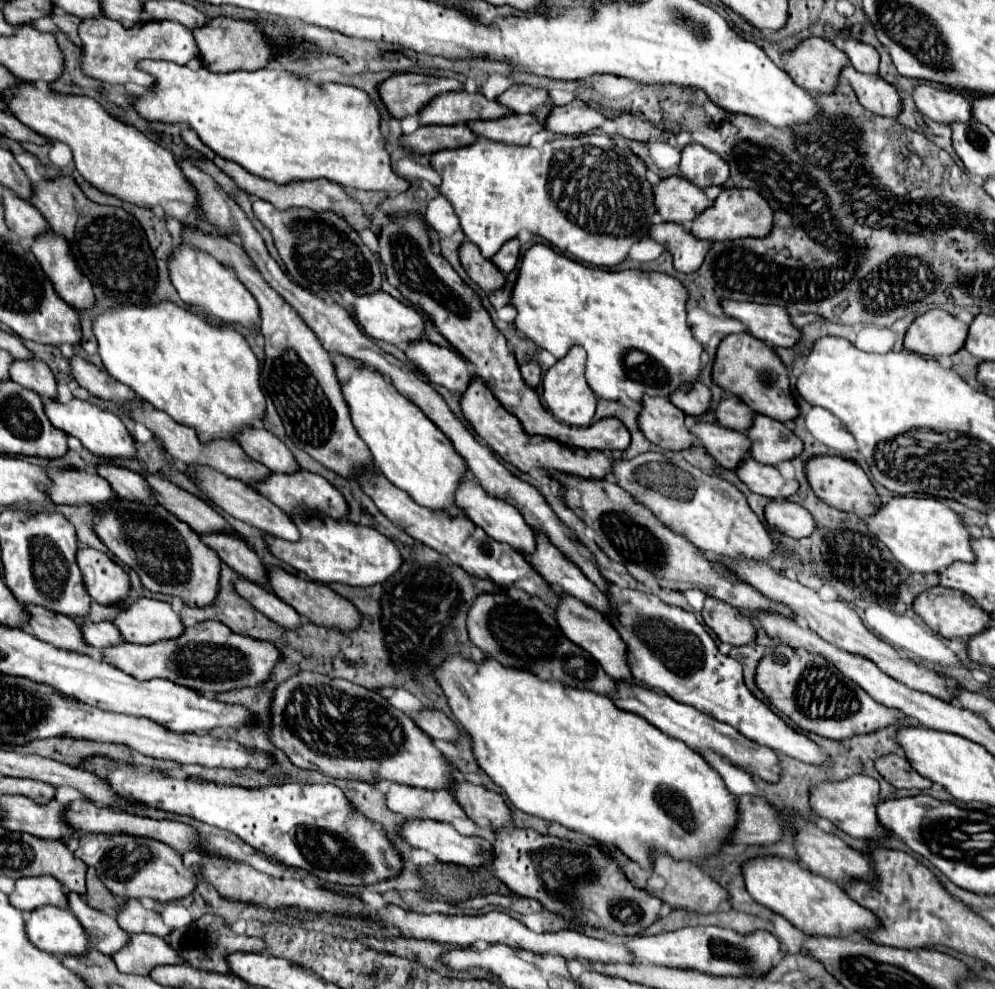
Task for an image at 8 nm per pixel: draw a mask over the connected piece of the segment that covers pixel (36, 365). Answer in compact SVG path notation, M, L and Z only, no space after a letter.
M40 359L14 361L14 365L10 367L10 377L14 383L24 385L26 389L32 389L34 393L38 393L44 401L58 399L56 379L54 379L50 367Z

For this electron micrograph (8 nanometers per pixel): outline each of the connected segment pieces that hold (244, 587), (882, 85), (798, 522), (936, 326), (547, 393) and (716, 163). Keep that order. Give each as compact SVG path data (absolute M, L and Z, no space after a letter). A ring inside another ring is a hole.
M242 577L234 585L244 599L248 599L260 613L264 613L284 629L298 629L298 625L302 625L300 615L290 605L286 605L280 597L276 597L272 591L266 591L266 587Z
M846 67L842 71L842 77L852 85L860 105L866 107L868 111L882 117L892 117L892 119L896 119L902 113L902 99L898 91L882 77L864 75L854 71L852 67Z
M770 501L764 509L764 517L770 529L776 529L782 535L802 539L814 531L812 515L792 501Z
M932 309L912 321L906 331L904 345L908 351L924 357L940 357L956 353L968 335L968 325L952 317L948 311Z
M570 347L570 351L556 361L556 365L552 365L546 373L544 373L544 401L548 405L548 409L552 411L552 415L566 423L566 425L578 425L578 427L588 427L594 411L596 411L596 395L592 393L592 389L588 387L586 379L584 379L584 361L586 361L586 353L582 347Z
M692 143L682 149L680 173L684 179L704 189L710 185L722 185L728 179L728 163L706 147Z

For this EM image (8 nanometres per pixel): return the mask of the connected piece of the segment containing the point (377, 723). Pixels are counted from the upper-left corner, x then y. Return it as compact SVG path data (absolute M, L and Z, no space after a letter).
M302 671L296 677L290 677L284 681L272 701L272 731L270 731L272 743L282 749L290 761L302 769L318 769L320 773L334 777L334 779L348 779L348 781L390 781L390 783L404 783L410 787L420 789L452 789L456 783L456 777L452 775L446 757L442 751L434 745L434 741L418 729L418 725L392 707L380 693L370 691L362 685L344 681L344 679L332 679L320 673L308 673Z

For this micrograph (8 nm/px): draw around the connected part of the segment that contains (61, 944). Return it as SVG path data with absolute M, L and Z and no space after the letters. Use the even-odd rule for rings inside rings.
M54 905L30 911L26 935L34 947L46 953L80 955L88 949L88 939L78 919L68 909L58 909Z

